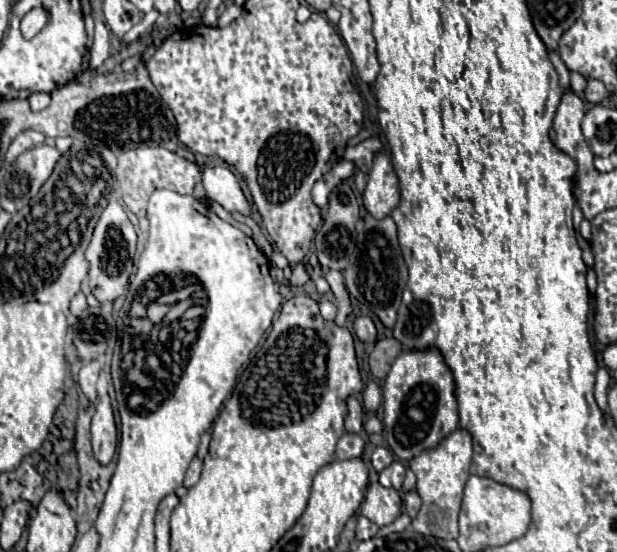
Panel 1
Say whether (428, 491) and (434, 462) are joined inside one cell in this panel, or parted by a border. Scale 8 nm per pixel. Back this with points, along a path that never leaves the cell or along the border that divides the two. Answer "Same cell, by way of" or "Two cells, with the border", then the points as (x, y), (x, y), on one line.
Same cell, by way of (430, 477)

